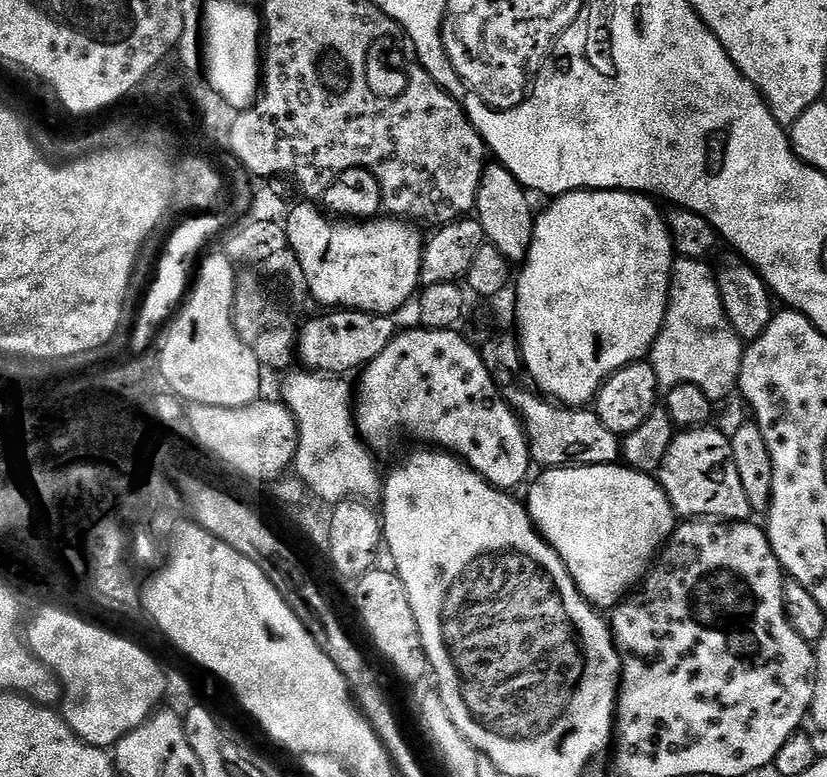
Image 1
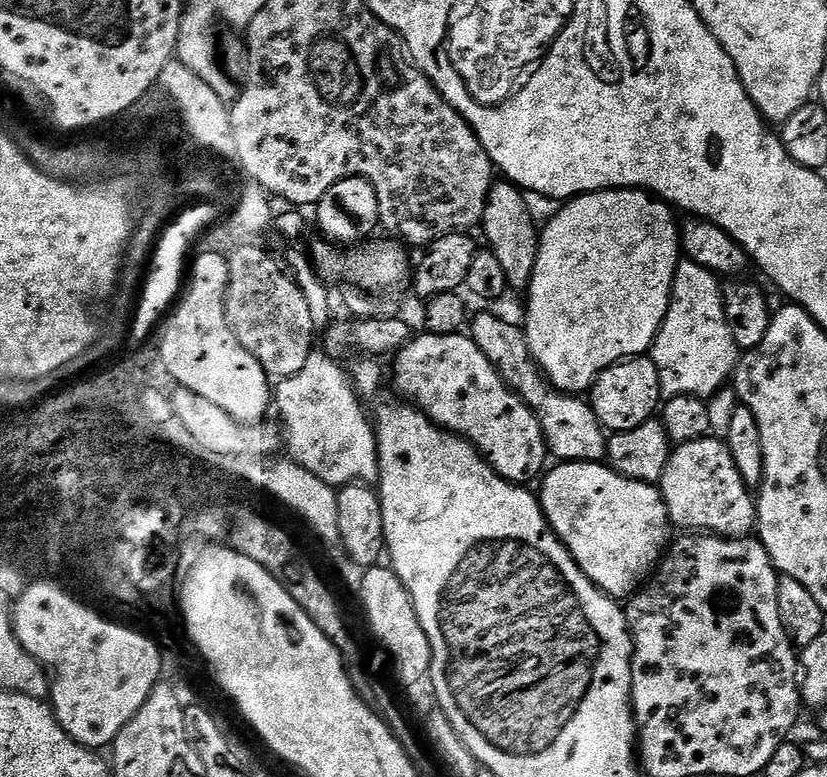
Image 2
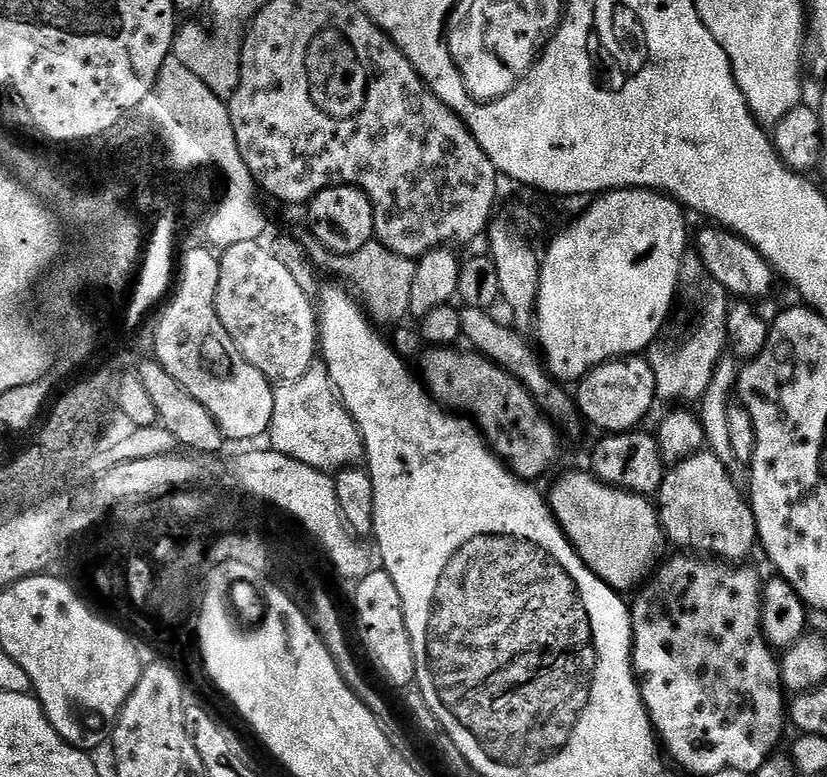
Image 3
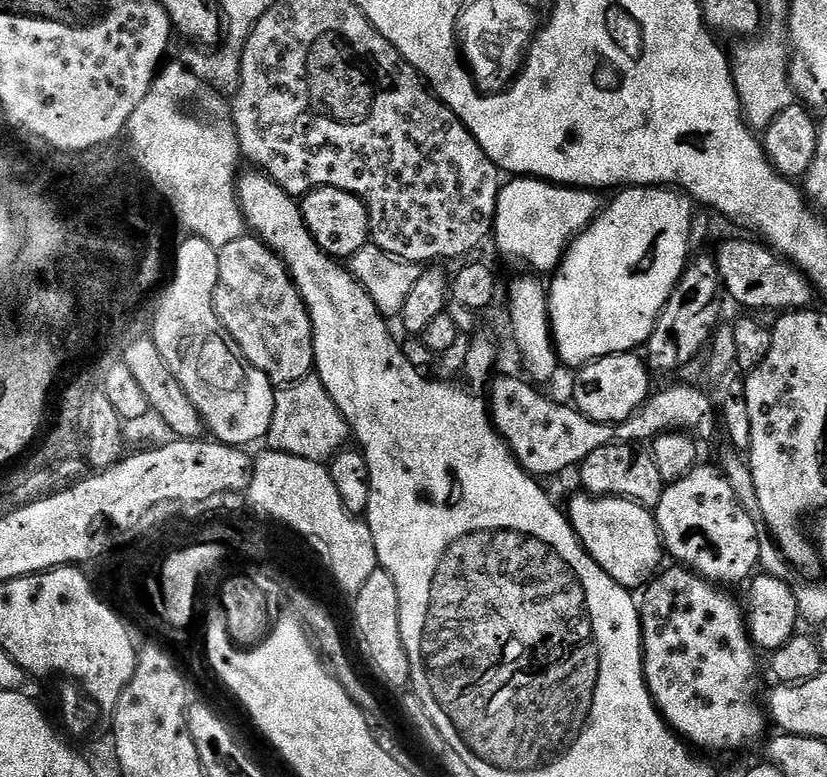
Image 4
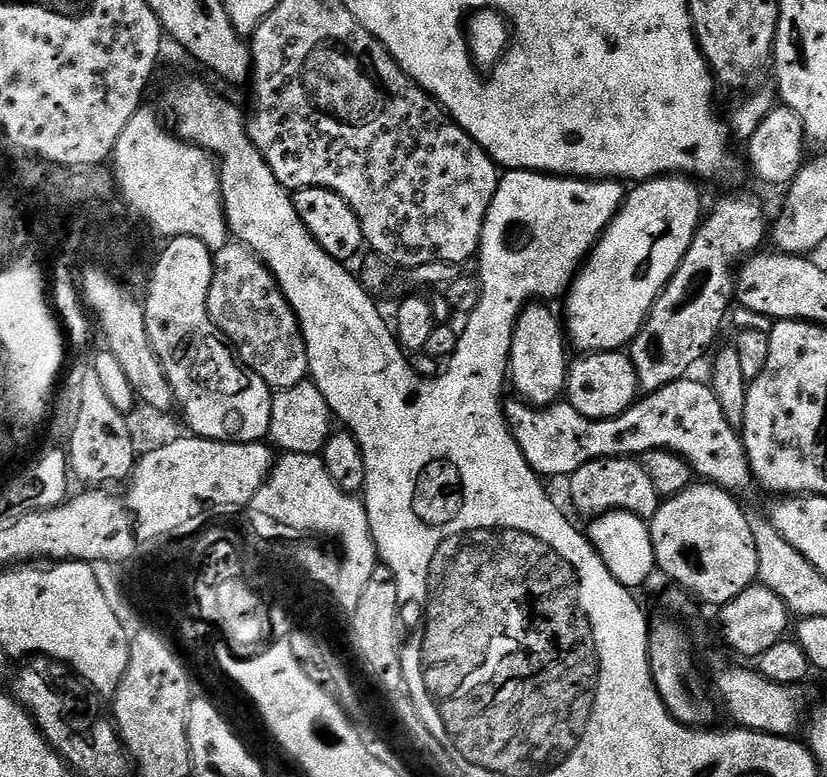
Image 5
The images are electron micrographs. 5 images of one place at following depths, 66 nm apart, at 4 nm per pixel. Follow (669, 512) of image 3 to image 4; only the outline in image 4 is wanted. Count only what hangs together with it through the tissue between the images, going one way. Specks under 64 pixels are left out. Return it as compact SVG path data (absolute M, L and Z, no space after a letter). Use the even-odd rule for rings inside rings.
M698 466L690 470L686 478L678 478L674 483L667 485L658 506L654 509L664 551L669 557L672 555L676 559L673 561L677 565L689 568L691 572L717 586L740 583L743 585L757 571L760 562L758 533L754 530L753 522L750 522L746 512L738 504L723 471L719 467L704 467Z

